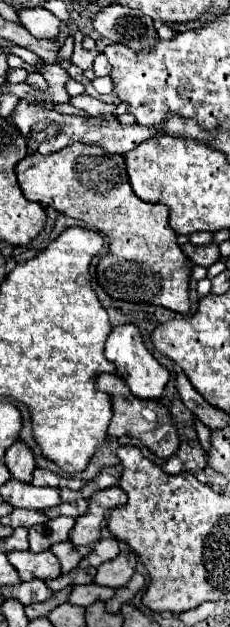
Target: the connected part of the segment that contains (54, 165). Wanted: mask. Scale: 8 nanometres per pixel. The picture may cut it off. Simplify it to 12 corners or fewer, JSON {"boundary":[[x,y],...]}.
{"boundary":[[72,143],[16,165],[24,197],[108,237],[112,299],[190,311],[192,263],[122,155]]}

